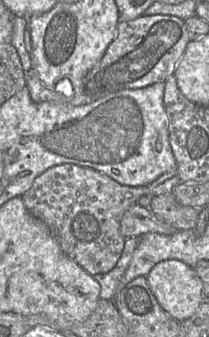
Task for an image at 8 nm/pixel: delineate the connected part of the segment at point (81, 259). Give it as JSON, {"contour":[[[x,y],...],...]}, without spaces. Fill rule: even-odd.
{"contour":[[[66,163],[51,167],[43,172],[21,197],[27,210],[49,227],[65,255],[88,274],[94,276],[111,271],[122,255],[126,238],[121,233],[120,222],[124,213],[131,206],[137,204],[143,195],[161,196],[169,194],[180,183],[181,180],[177,171],[173,171],[161,175],[148,185],[132,187],[121,185],[108,175],[92,168]]]}

